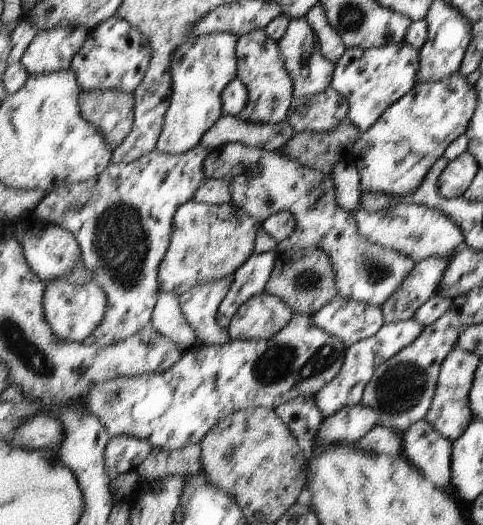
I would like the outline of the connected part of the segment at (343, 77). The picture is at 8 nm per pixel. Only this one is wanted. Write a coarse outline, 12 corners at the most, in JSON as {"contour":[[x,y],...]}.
{"contour":[[404,40],[348,48],[330,85],[346,120],[367,132],[419,84]]}

